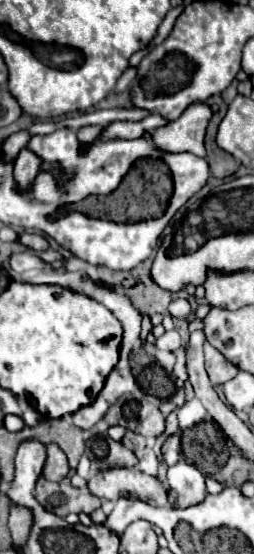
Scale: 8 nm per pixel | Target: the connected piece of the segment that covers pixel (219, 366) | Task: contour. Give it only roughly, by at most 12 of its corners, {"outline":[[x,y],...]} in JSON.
{"outline":[[205,343],[205,367],[213,385],[227,383],[237,367],[211,343]]}

